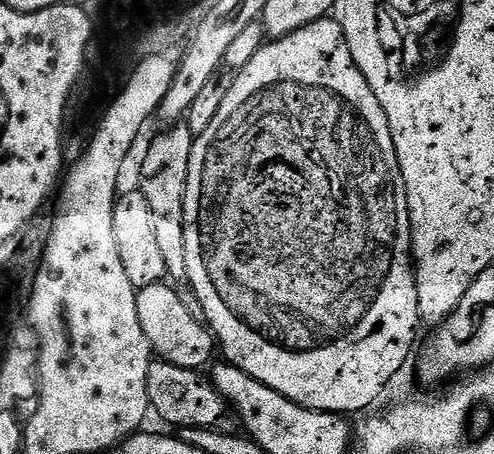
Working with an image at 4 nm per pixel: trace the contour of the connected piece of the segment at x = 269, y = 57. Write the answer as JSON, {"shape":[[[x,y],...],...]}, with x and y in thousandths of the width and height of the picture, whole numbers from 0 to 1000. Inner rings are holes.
{"shape":[[[668,35],[654,37],[648,46],[626,51],[601,68],[563,86],[543,88],[496,139],[492,152],[474,163],[464,209],[455,209],[455,227],[447,227],[447,244],[439,244],[431,271],[423,271],[421,286],[395,302],[395,322],[383,350],[383,394],[379,396],[379,419],[374,421],[374,581],[383,586],[379,619],[387,637],[395,643],[395,654],[403,661],[403,672],[411,678],[407,698],[423,718],[447,778],[453,778],[457,793],[470,804],[478,804],[496,826],[520,835],[520,844],[536,844],[553,861],[577,870],[595,892],[607,892],[619,901],[638,901],[644,910],[682,910],[704,914],[702,910],[727,910],[733,901],[743,901],[775,866],[775,855],[806,826],[816,813],[816,802],[832,786],[832,767],[840,760],[840,740],[848,733],[852,700],[848,694],[848,661],[844,659],[844,632],[840,630],[840,597],[836,590],[836,559],[832,553],[832,485],[828,482],[828,456],[824,454],[824,423],[820,403],[812,385],[812,368],[804,359],[804,333],[796,324],[796,297],[787,289],[787,271],[779,262],[779,244],[771,227],[763,227],[763,209],[755,209],[755,192],[731,165],[723,139],[715,130],[715,112],[706,112],[706,95],[690,68],[690,59]]]}

